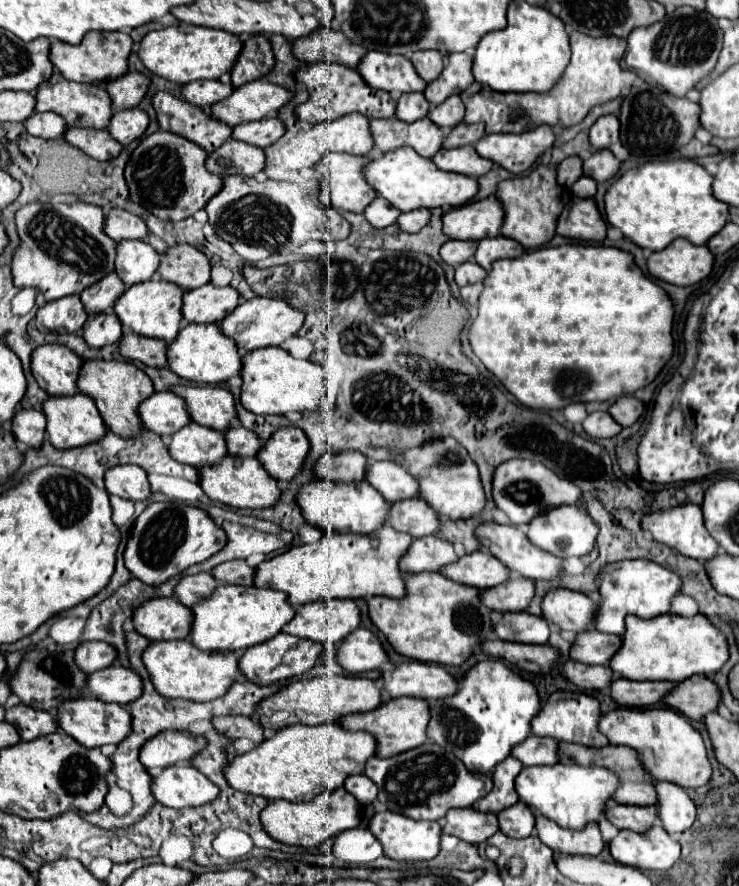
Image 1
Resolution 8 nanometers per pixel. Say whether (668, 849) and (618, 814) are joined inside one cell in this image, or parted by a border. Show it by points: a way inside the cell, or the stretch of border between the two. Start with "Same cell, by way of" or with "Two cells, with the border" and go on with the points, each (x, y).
Two cells, with the border (620, 831), (632, 830), (633, 832), (638, 832), (639, 834), (645, 835), (655, 824)

